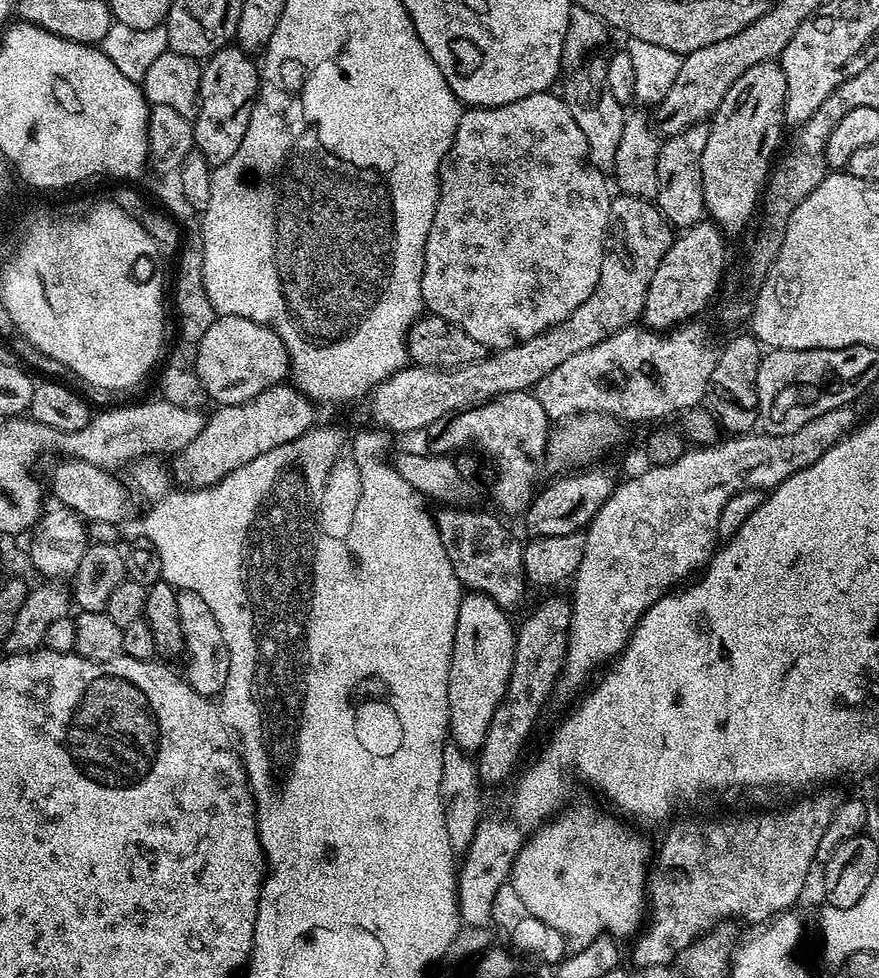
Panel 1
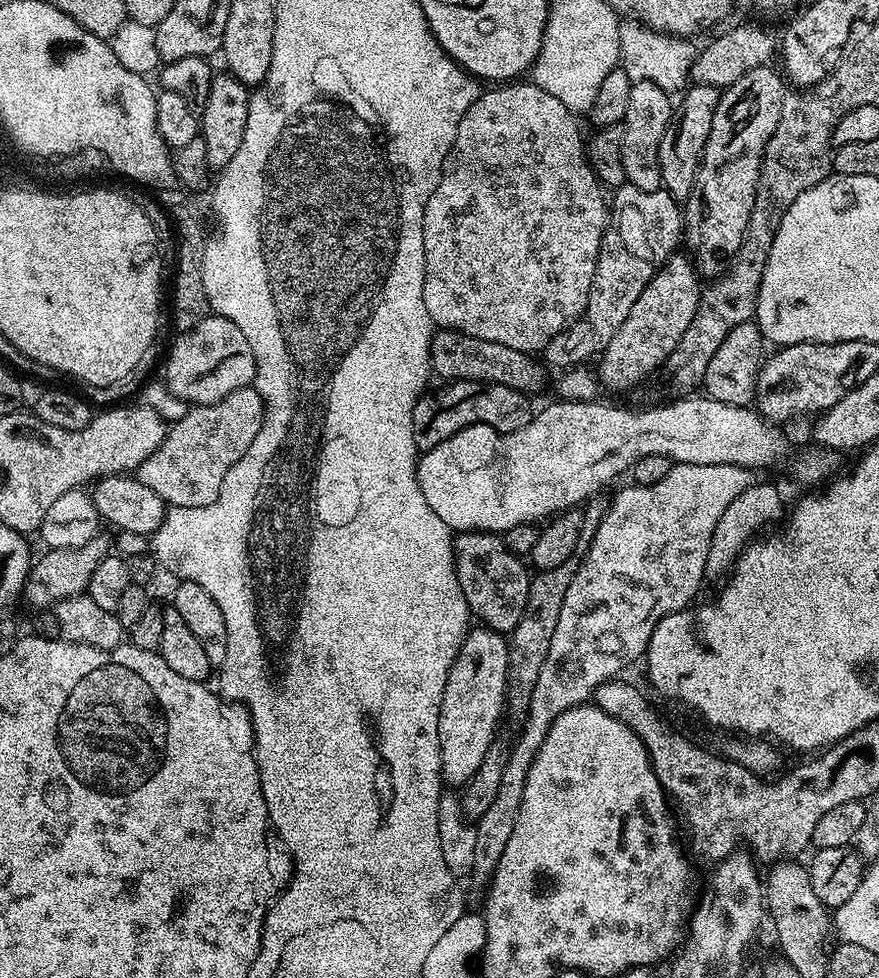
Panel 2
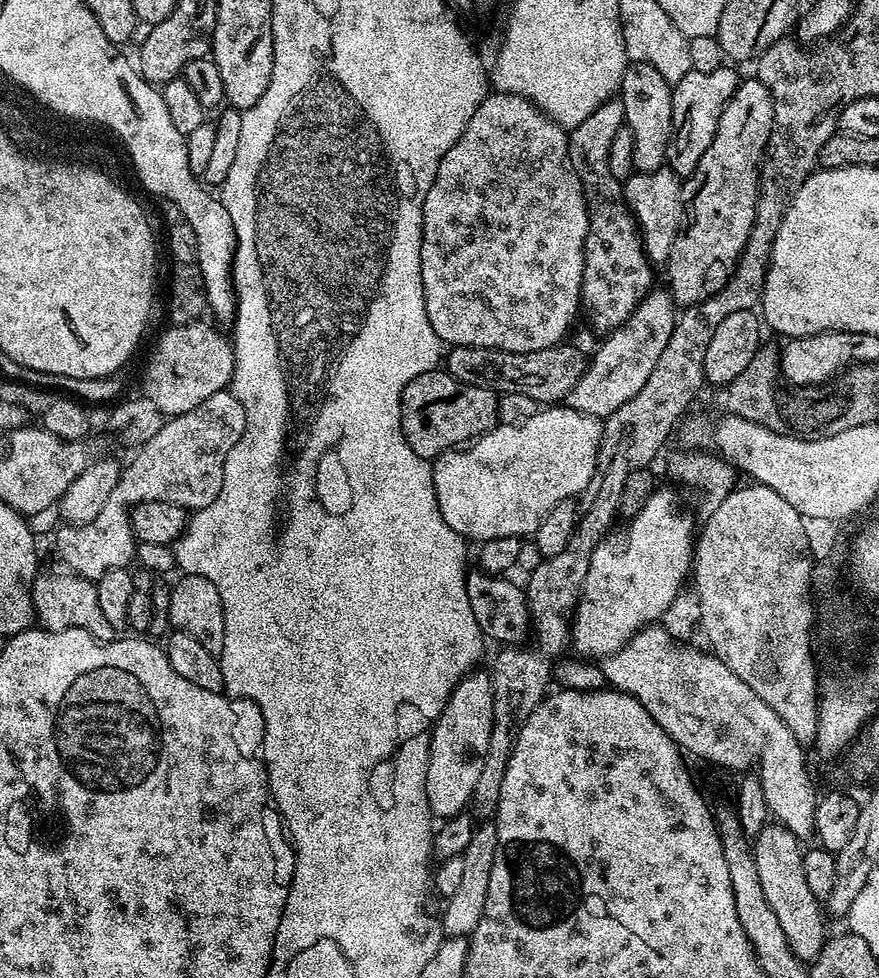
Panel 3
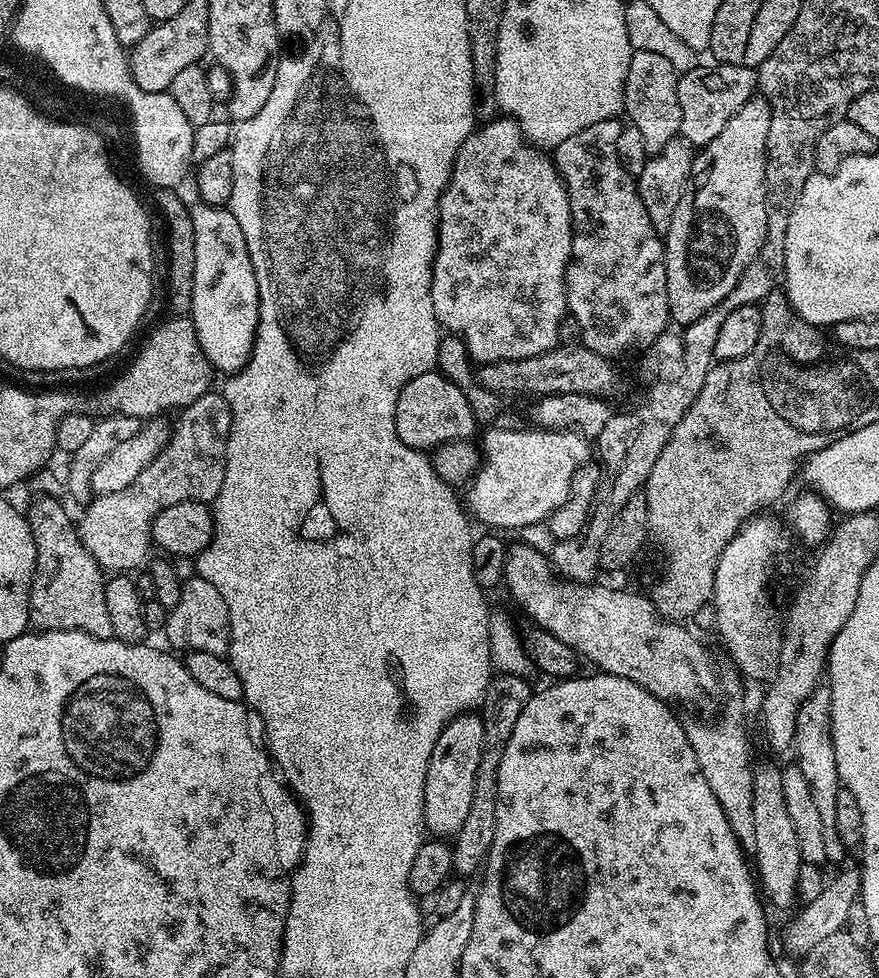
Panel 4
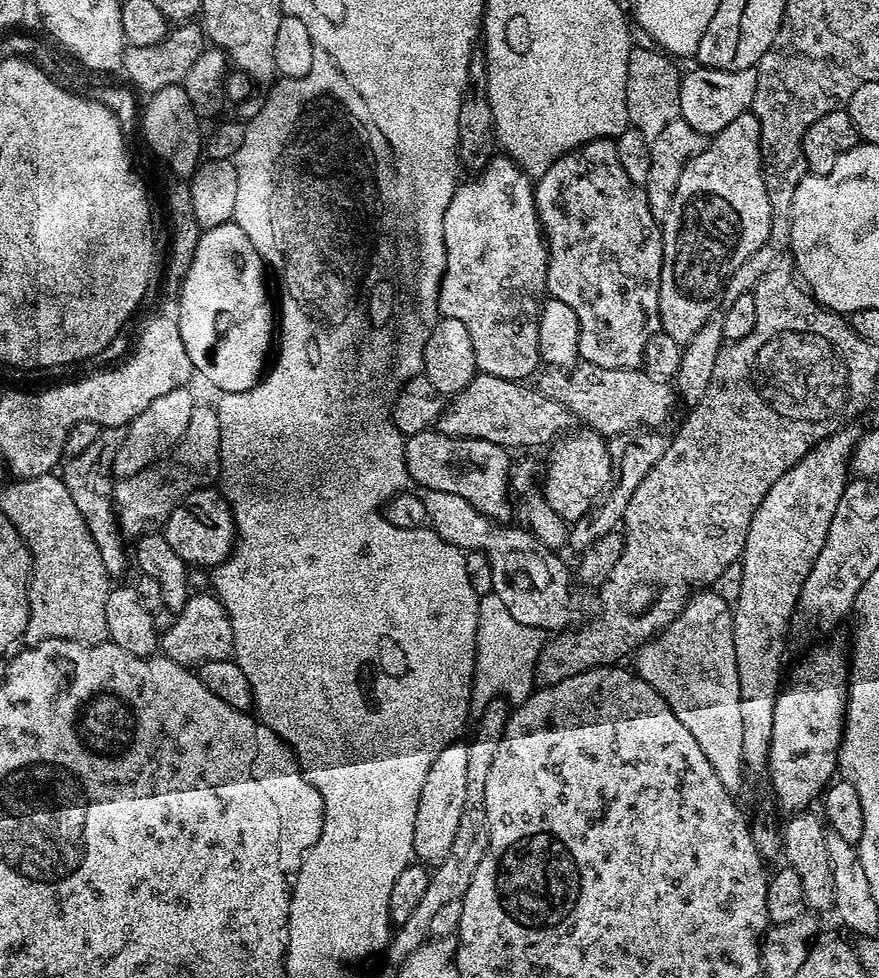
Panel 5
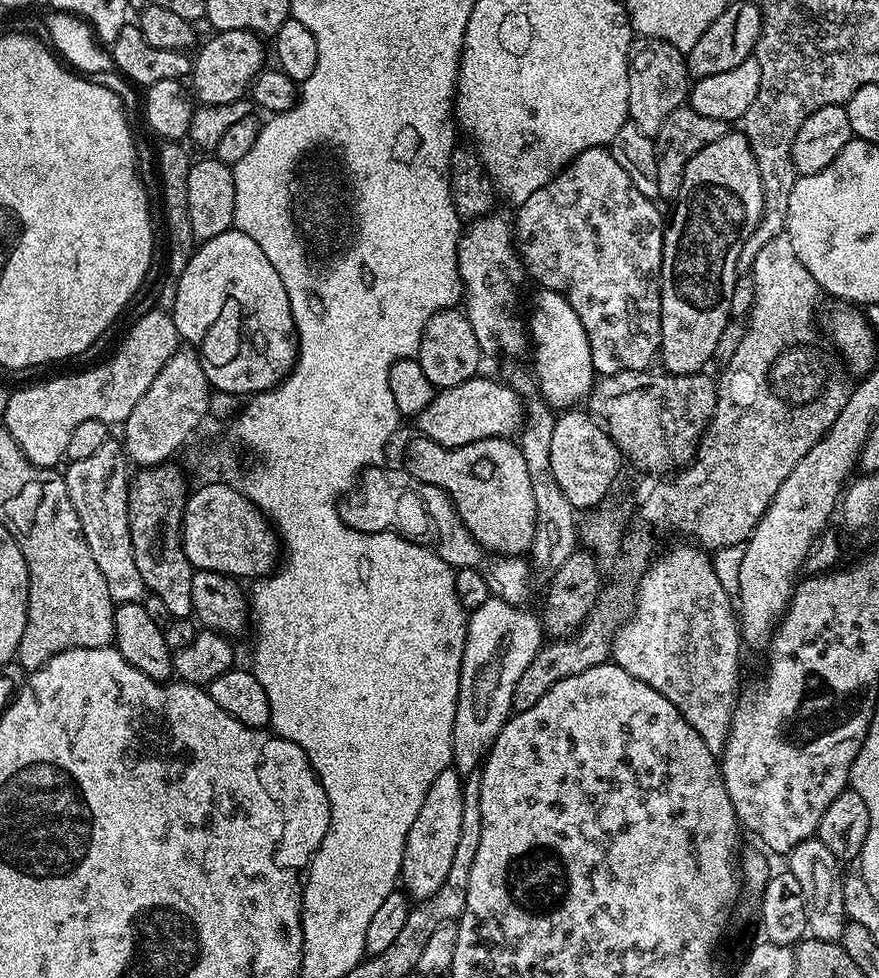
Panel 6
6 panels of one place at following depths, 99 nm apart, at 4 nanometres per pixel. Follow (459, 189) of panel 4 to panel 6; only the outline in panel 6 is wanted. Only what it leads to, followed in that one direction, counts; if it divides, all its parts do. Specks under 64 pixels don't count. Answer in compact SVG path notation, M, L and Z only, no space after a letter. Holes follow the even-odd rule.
M504 216L475 217L472 224L460 233L460 240L456 243L458 254L458 270L462 285L462 311L467 316L470 326L474 330L474 338L478 338L478 346L485 357L488 356L520 356L530 348L530 332L526 327L526 320L516 316L520 308L520 283L526 280L526 273L522 257L514 239L514 224Z

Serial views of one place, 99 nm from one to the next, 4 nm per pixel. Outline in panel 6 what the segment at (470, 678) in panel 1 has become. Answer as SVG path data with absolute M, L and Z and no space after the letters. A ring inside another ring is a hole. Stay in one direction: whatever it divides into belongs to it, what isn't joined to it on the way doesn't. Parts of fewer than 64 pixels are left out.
M449 766L434 778L430 790L426 790L426 802L406 834L406 846L402 854L400 880L405 893L413 901L419 902L438 894L442 882L446 882L446 873L454 859L454 850L458 846L458 833L462 827L462 794L464 780L455 767Z

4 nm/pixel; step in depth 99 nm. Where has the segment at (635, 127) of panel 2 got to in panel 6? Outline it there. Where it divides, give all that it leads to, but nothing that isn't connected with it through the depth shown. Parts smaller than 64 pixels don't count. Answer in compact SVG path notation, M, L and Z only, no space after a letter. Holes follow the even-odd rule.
M649 36L633 39L628 47L628 77L630 78L630 102L628 103L628 118L631 123L649 134L659 132L662 122L674 114L674 110L685 107L690 96L690 77L685 53L680 52L670 42L655 40Z

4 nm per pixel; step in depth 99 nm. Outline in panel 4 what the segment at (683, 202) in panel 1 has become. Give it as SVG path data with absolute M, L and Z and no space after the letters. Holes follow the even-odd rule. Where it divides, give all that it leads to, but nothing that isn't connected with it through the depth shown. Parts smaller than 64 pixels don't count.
M719 62L691 68L678 79L678 106L682 106L680 136L689 145L703 146L718 138L718 133L738 114L738 110L758 88L758 72L746 66L730 66Z

